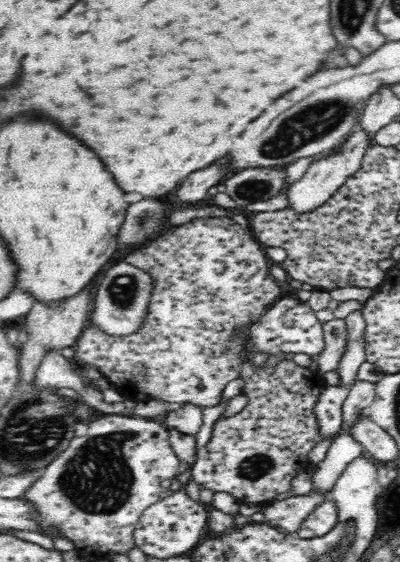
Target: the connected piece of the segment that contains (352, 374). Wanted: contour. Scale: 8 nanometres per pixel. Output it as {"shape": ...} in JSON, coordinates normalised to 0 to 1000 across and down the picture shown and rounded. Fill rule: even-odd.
{"shape":[[[905,553],[878,557],[863,569],[865,607],[863,626],[848,639],[840,660],[848,671],[845,687],[878,690],[898,680],[898,655],[915,644],[913,587],[915,573]]]}

